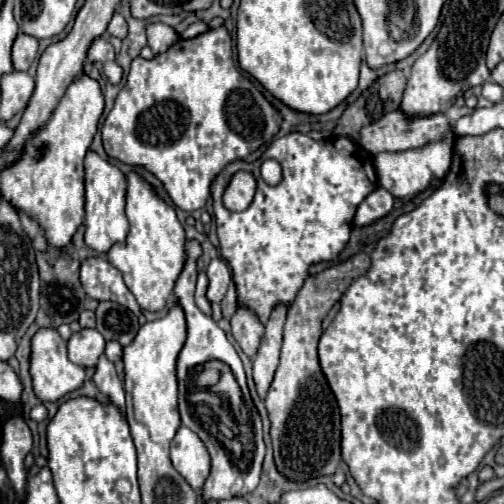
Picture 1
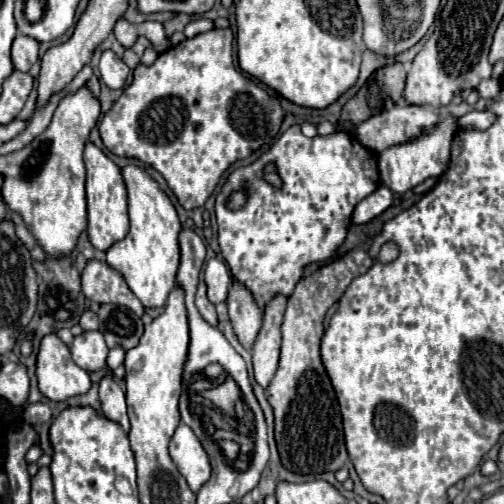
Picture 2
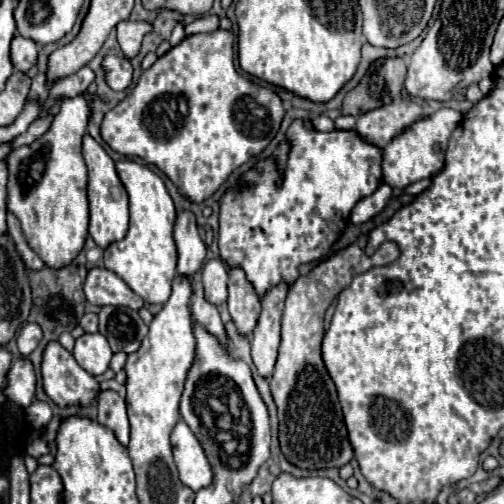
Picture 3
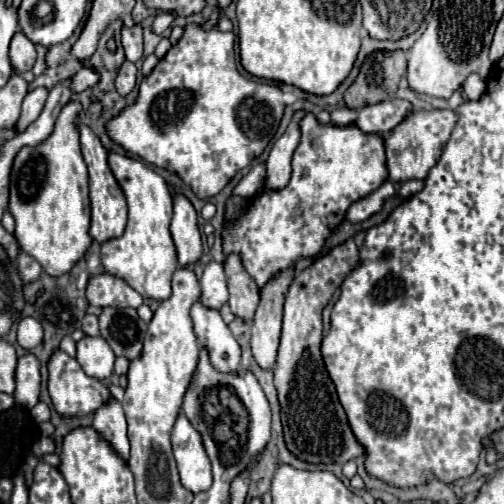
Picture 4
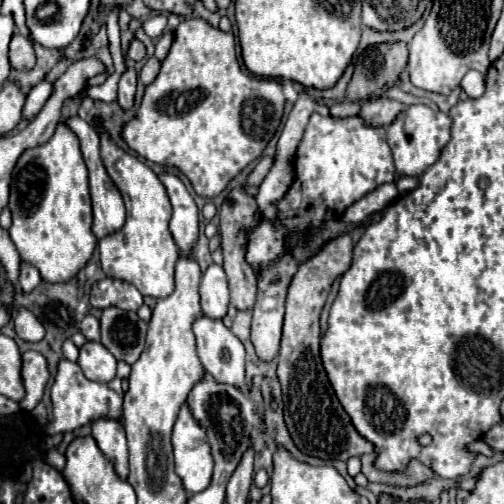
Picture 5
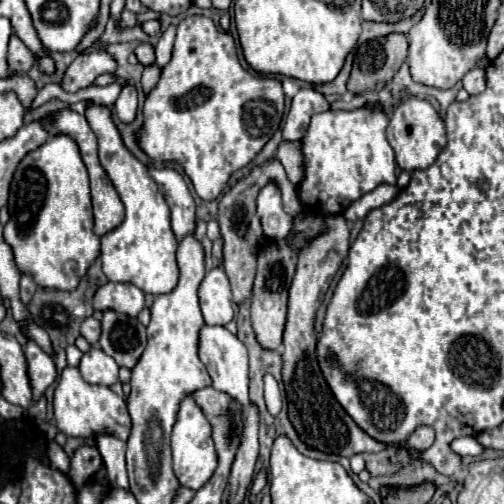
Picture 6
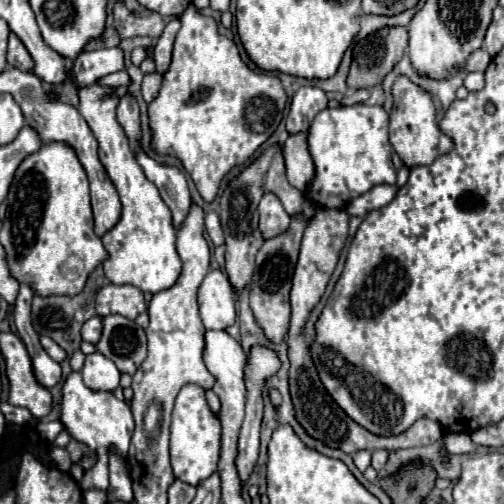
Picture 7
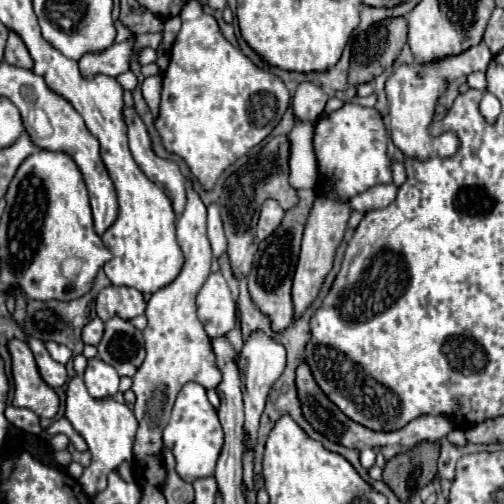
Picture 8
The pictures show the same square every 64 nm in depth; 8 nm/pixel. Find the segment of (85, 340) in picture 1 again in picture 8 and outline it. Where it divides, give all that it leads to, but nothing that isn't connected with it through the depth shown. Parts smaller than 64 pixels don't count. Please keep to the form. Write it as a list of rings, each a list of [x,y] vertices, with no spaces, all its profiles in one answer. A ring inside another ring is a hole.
[[[100,358],[88,360],[88,368],[84,372],[84,384],[92,398],[96,400],[112,398],[118,392],[118,382],[120,376],[110,364],[104,364]]]

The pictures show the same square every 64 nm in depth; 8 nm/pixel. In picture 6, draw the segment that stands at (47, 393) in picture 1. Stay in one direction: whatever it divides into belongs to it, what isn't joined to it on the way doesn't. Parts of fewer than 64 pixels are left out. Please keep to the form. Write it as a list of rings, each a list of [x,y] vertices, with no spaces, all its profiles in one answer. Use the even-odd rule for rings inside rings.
[[[66,368],[60,374],[60,380],[58,380],[58,386],[54,392],[53,409],[56,426],[66,436],[94,440],[96,434],[110,434],[110,436],[116,436],[126,442],[130,428],[132,428],[126,400],[116,396],[106,386],[92,386],[92,384],[84,382],[78,368]]]

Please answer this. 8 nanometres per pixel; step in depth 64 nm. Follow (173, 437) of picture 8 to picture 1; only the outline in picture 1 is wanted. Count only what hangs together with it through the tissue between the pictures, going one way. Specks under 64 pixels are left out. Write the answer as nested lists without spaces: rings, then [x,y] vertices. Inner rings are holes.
[[[178,428],[170,444],[170,460],[194,490],[202,488],[210,474],[210,456],[202,440],[190,428]]]

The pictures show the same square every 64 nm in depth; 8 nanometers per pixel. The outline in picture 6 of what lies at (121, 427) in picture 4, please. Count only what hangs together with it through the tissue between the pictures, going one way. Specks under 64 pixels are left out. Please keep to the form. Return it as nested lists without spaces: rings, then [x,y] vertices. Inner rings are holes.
[[[98,436],[96,446],[106,464],[110,488],[128,490],[128,474],[126,474],[126,460],[124,460],[126,444],[122,440],[116,440],[114,436]]]

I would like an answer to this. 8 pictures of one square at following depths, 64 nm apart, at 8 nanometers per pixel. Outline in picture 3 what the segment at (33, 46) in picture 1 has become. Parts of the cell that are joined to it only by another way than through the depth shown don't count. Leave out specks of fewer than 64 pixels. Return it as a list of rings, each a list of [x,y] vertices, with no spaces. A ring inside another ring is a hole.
[[[16,34],[14,40],[12,40],[10,58],[12,58],[12,64],[14,64],[14,68],[18,72],[28,72],[38,60],[38,46],[36,46],[36,42]]]

